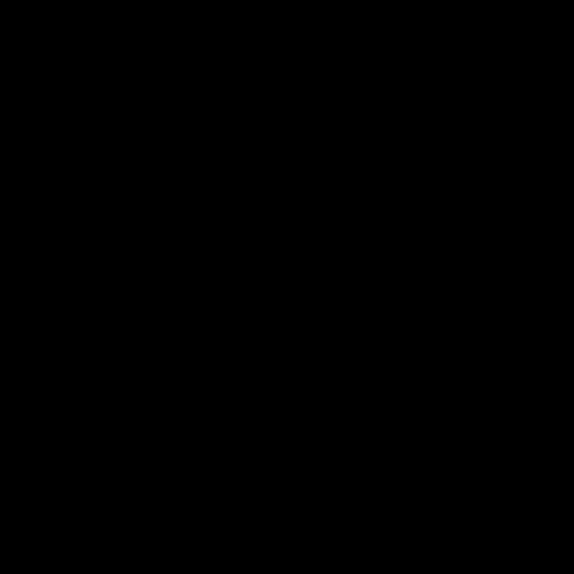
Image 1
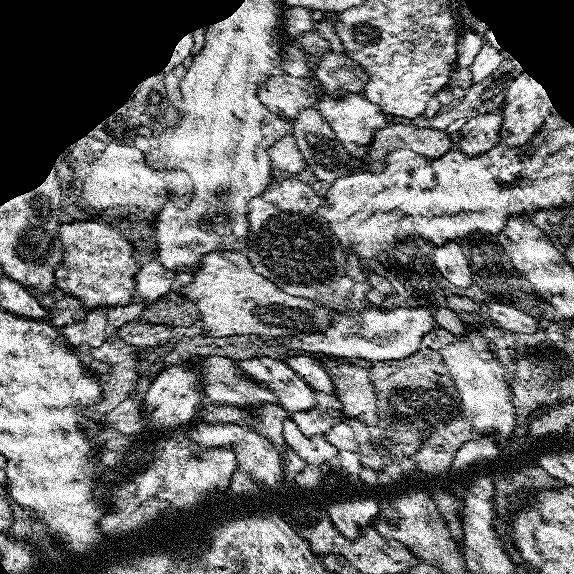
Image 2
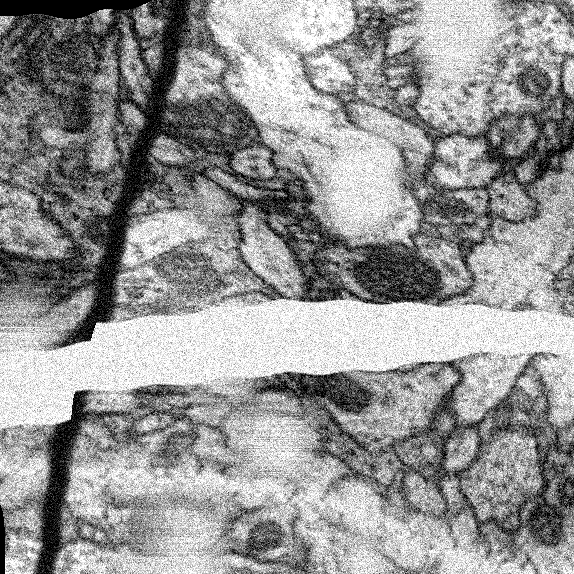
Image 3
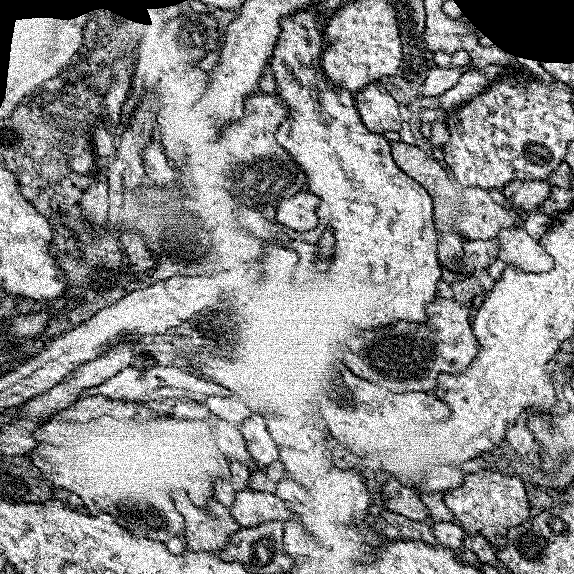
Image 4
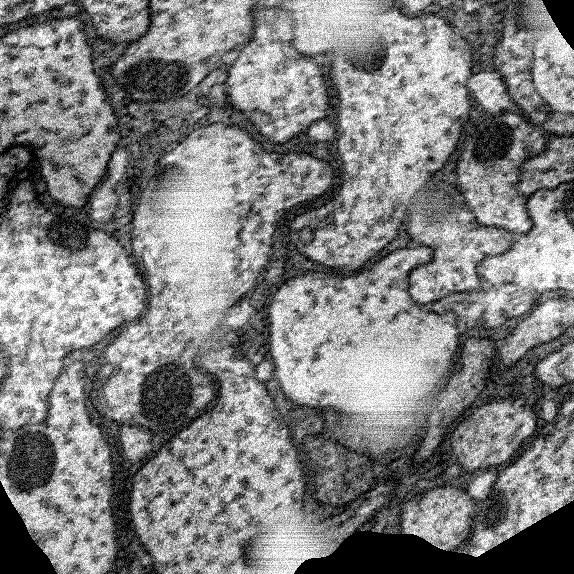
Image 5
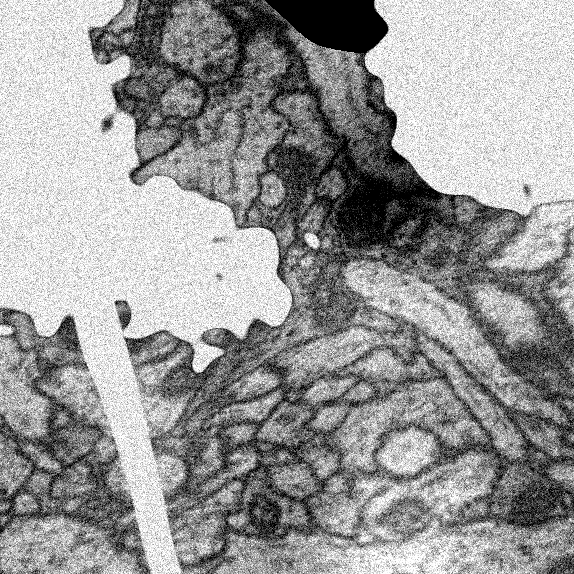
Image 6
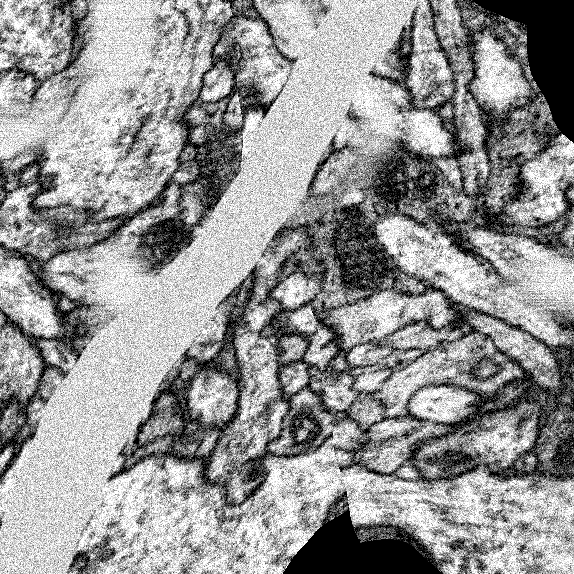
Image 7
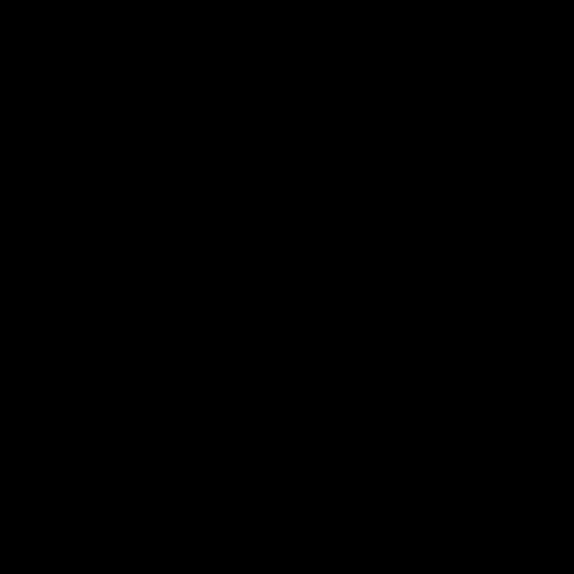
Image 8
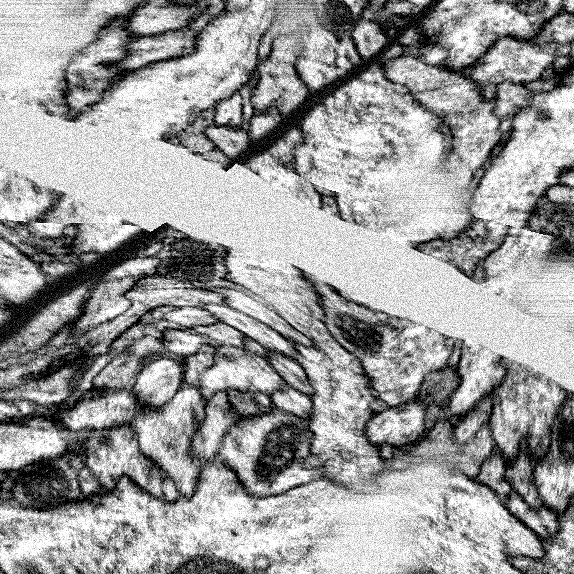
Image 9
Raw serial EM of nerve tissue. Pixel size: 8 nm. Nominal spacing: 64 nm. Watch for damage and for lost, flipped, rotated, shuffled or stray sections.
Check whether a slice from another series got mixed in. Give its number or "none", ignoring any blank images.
5

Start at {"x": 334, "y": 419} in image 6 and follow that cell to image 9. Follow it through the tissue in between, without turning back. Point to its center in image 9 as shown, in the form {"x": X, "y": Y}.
{"x": 125, "y": 369}

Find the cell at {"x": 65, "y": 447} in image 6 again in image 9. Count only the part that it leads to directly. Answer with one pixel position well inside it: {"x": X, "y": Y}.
{"x": 439, "y": 383}

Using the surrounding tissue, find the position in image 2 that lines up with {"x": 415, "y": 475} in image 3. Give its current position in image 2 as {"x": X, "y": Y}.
{"x": 164, "y": 328}

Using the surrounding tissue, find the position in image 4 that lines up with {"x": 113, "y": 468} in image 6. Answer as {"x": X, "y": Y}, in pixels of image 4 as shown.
{"x": 364, "y": 482}

